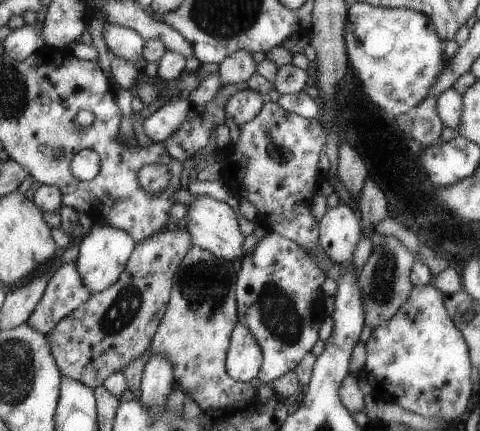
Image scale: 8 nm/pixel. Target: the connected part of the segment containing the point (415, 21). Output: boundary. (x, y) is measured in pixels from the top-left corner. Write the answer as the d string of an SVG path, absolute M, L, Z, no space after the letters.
M357 1L349 6L343 32L348 60L363 83L365 94L374 108L380 106L394 118L412 112L420 105L443 72L444 38L437 33L435 22L425 13L403 7L376 7Z

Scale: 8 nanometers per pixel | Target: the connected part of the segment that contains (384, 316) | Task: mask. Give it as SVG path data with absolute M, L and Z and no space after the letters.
M383 235L382 243L383 245L373 248L359 278L359 286L363 288L364 311L367 316L365 325L372 329L380 327L380 324L393 318L394 314L408 301L414 288L414 284L410 281L410 274L416 262L414 254L396 238Z

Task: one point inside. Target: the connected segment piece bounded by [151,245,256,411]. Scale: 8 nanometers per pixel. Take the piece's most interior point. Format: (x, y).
(195, 335)

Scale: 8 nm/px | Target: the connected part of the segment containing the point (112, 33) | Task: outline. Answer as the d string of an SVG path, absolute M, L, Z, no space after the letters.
M108 23L104 30L104 40L111 54L139 66L146 64L144 60L146 40L138 31Z

